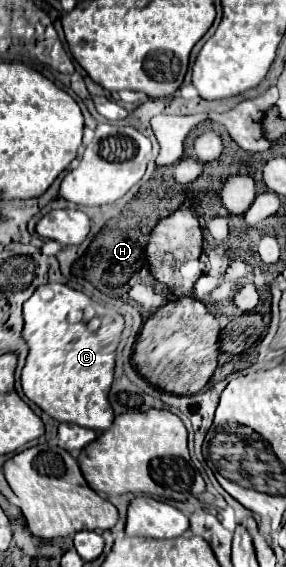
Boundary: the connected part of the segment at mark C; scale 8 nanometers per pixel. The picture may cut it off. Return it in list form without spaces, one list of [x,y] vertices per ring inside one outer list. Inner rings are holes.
[[[47,283],[37,287],[33,297],[23,303],[23,321],[23,339],[29,347],[27,363],[21,371],[21,385],[25,395],[61,423],[77,423],[81,427],[105,431],[113,423],[113,409],[107,395],[113,381],[115,351],[123,333],[123,317],[117,311],[91,301],[81,291],[61,283]]]

